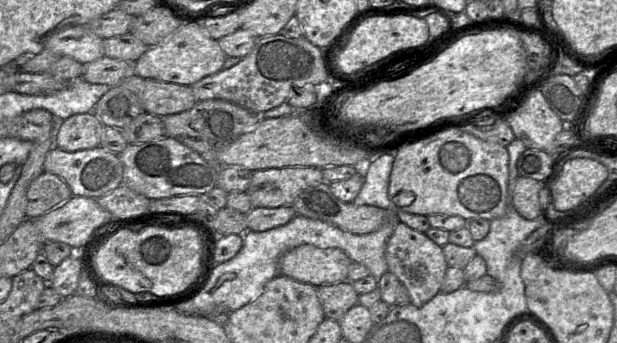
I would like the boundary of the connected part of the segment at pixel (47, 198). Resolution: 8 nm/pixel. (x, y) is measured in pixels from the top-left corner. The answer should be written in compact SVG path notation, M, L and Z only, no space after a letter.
M44 171L30 183L26 196L26 218L35 219L63 204L73 194L61 177Z

